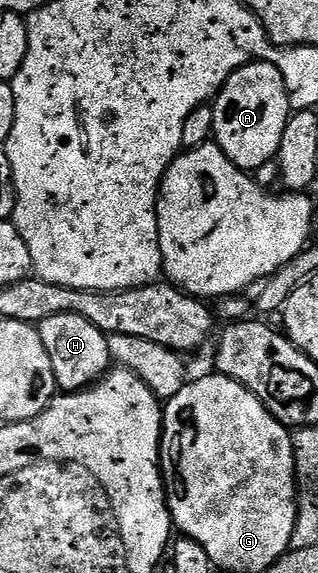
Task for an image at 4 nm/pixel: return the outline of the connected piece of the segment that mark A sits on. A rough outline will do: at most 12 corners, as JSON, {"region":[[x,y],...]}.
{"region":[[254,60],[217,93],[213,140],[253,174],[291,109],[283,74]]}

